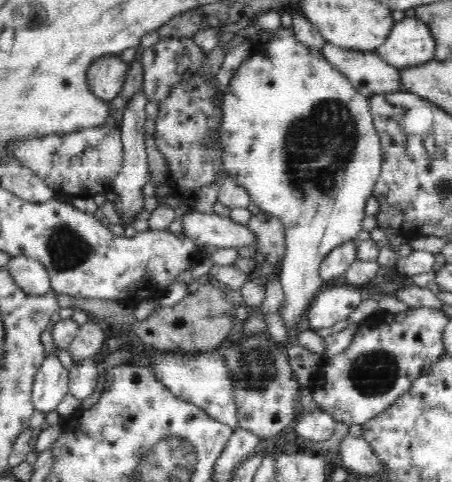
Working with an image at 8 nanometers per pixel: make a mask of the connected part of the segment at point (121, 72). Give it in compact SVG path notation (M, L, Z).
M105 58L88 70L88 89L91 100L111 104L115 100L125 82L127 82L129 66L120 58Z

